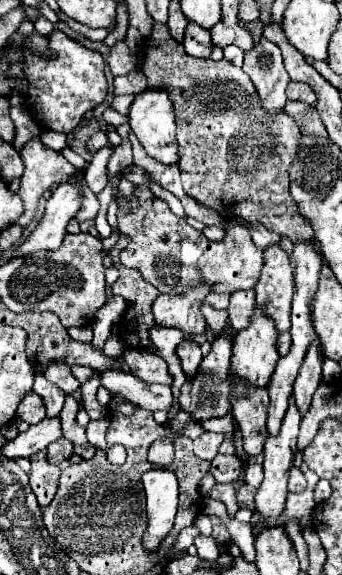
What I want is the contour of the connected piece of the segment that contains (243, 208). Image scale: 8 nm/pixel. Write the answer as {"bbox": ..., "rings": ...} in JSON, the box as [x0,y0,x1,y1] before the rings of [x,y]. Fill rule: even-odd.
{"bbox":[140,23,310,241],"rings":[[[156,23],[150,39],[146,39],[144,61],[140,69],[148,77],[148,87],[162,87],[168,91],[174,113],[176,113],[176,141],[178,141],[178,169],[182,173],[184,193],[196,199],[198,203],[212,207],[226,221],[246,221],[246,223],[262,223],[266,229],[288,235],[294,241],[310,239],[310,223],[298,215],[298,207],[294,199],[290,199],[286,165],[294,161],[300,129],[296,121],[286,113],[268,113],[260,105],[260,95],[256,93],[250,77],[234,67],[230,61],[212,61],[212,59],[190,59],[184,53],[180,43],[174,43],[166,25]]]}

